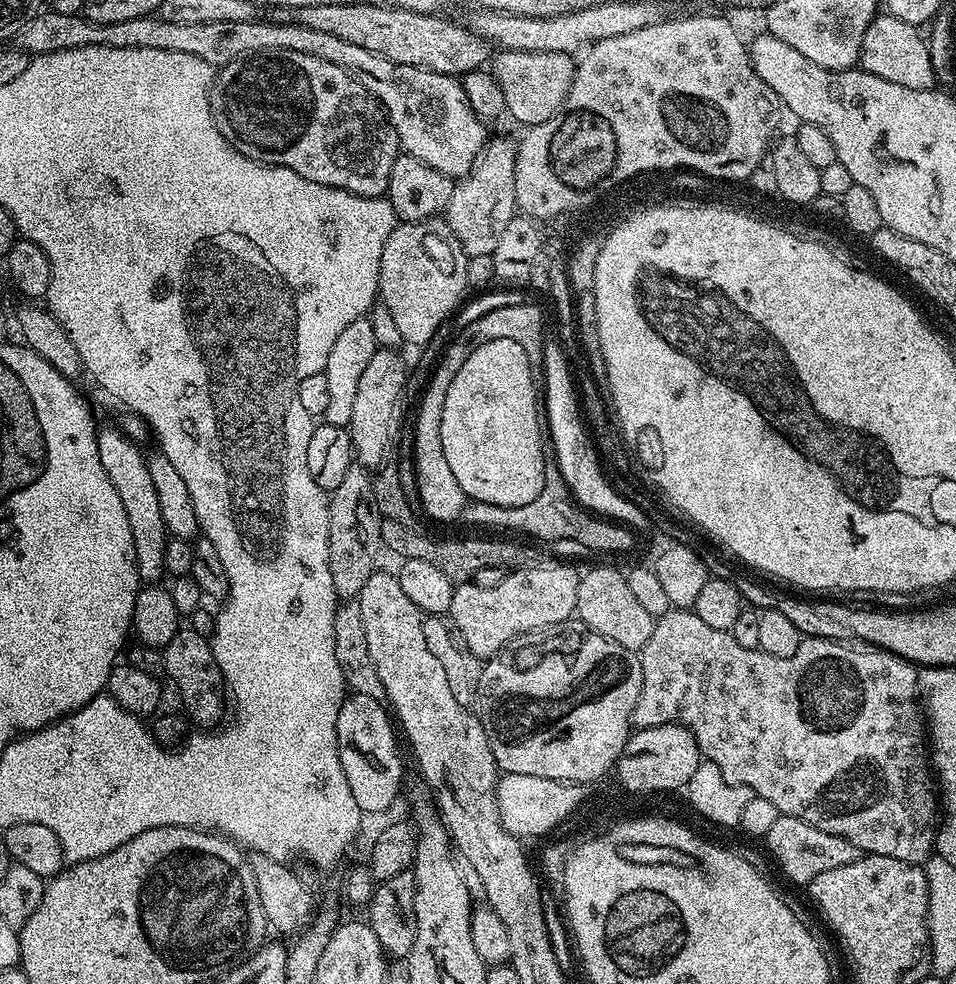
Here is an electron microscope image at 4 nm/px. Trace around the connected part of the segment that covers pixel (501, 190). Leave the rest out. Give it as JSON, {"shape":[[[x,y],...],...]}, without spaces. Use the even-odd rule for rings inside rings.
{"shape":[[[504,136],[497,140],[496,137],[489,139],[480,151],[476,167],[454,183],[454,194],[450,194],[446,219],[468,257],[491,256],[494,246],[498,246],[498,237],[510,222],[510,218],[517,215],[514,190],[517,147],[515,139],[507,140]]]}

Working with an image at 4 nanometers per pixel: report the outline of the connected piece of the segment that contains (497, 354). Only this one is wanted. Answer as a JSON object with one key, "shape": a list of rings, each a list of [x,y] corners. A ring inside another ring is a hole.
{"shape":[[[510,338],[486,342],[473,354],[472,360],[464,363],[464,372],[456,376],[456,384],[450,385],[446,406],[442,406],[442,450],[446,450],[446,462],[450,462],[450,470],[469,501],[518,507],[534,502],[542,494],[544,459],[534,411],[537,398],[526,350]]]}

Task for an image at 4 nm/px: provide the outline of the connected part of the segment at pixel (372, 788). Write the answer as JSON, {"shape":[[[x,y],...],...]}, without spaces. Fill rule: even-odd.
{"shape":[[[360,692],[357,696],[345,695],[338,710],[338,758],[342,762],[342,774],[346,774],[346,782],[350,782],[350,794],[354,794],[354,802],[358,802],[364,814],[386,811],[395,802],[404,780],[401,741],[389,709],[381,704]]]}

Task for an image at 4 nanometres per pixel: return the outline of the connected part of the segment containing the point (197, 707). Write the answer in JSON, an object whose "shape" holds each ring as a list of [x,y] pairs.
{"shape":[[[181,626],[174,634],[174,638],[170,638],[170,642],[166,642],[162,655],[164,676],[172,679],[172,684],[176,687],[176,692],[180,695],[185,710],[188,711],[187,719],[189,721],[192,719],[201,729],[215,729],[221,723],[219,720],[224,716],[226,685],[218,662],[214,662],[209,637],[196,633],[191,626]]]}

